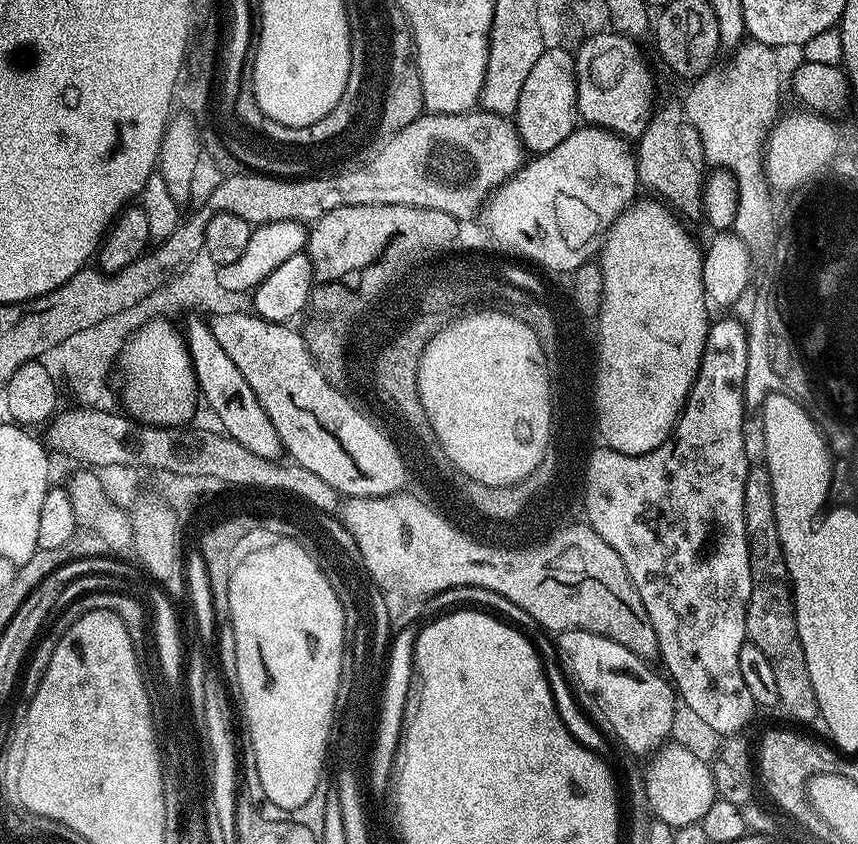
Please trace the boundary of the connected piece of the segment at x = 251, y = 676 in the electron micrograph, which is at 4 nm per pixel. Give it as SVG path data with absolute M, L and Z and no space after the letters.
M292 541L289 544L280 544L280 548L270 552L260 552L260 556L255 556L252 554L252 560L244 560L242 564L238 565L240 572L236 572L236 580L230 580L230 614L232 615L232 621L234 622L234 642L236 643L236 653L238 654L238 682L235 687L240 691L240 700L244 703L244 720L248 725L246 725L246 731L248 732L250 738L253 742L254 758L257 762L257 774L262 788L265 791L266 801L274 803L275 806L280 806L284 808L292 808L302 806L310 798L310 794L314 794L315 787L318 786L318 782L321 777L325 775L326 765L325 765L325 755L329 751L329 736L331 734L333 716L335 714L336 706L336 695L338 694L339 688L339 675L342 674L342 660L343 660L343 642L344 642L344 618L343 618L343 608L342 602L338 602L338 596L335 594L334 590L331 588L330 582L326 578L326 574L322 574L320 569L320 564L316 561L315 556L311 556L307 550L304 549L302 545L299 544L298 547L292 548Z

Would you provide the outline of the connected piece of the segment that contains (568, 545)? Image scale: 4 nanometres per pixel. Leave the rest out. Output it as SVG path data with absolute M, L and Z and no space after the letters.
M403 497L383 501L353 498L352 503L348 502L348 511L342 514L342 519L350 534L354 534L355 543L360 540L388 540L370 544L368 548L362 546L364 563L372 568L369 575L376 572L372 581L384 580L384 584L404 588L404 592L430 592L433 596L451 588L482 586L486 590L494 590L494 594L502 594L502 598L510 598L514 606L522 606L522 610L530 613L541 629L549 628L553 634L570 630L593 632L618 642L618 646L634 650L634 654L646 661L651 661L659 653L658 634L654 634L654 626L650 626L650 614L646 614L646 606L642 606L642 598L638 598L638 590L622 558L618 558L613 548L587 523L572 524L569 528L557 527L551 533L552 543L531 552L498 553L468 544L464 536L456 536L456 532L448 528L444 518L438 518L418 500Z

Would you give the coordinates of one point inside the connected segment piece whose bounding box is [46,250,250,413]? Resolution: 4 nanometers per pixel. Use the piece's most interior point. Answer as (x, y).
(84, 358)

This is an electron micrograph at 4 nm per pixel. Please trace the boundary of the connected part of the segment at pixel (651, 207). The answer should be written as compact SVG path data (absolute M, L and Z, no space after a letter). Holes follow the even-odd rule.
M640 198L640 199L637 199L637 200L636 200L636 201L635 201L635 202L633 202L633 203L631 203L631 204L629 204L629 205L628 205L628 208L627 208L627 210L626 210L626 211L624 211L624 212L623 212L623 213L622 213L622 215L621 215L621 216L620 216L620 217L618 217L618 218L617 218L617 220L616 220L616 221L615 221L615 222L614 222L614 223L612 223L612 227L611 227L611 228L609 228L609 229L608 229L608 231L607 231L607 233L606 233L606 235L605 235L605 236L604 236L604 237L603 237L603 240L602 240L602 243L604 243L604 249L602 249L602 250L601 250L601 252L598 252L598 263L599 263L599 266L600 266L600 270L601 270L601 274L602 274L602 275L603 275L603 276L604 276L604 284L605 284L605 286L606 286L606 287L607 287L607 290L608 290L608 294L607 294L607 296L609 296L609 298L610 298L610 302L609 302L609 303L608 303L608 307L607 307L607 308L605 308L605 310L604 310L604 314L605 314L605 315L606 315L606 316L607 316L607 318L605 318L605 320L604 320L604 321L602 321L602 322L601 322L601 323L599 323L599 325L598 325L598 326L599 326L599 328L600 328L600 332L602 332L602 333L603 333L603 336L601 336L601 339L602 339L602 342L603 342L603 343L604 343L604 344L605 344L605 345L609 345L609 344L610 344L610 346L611 346L611 349L612 349L612 346L613 346L613 348L614 348L614 350L615 350L615 352L614 352L614 354L615 354L615 356L614 356L614 364L615 364L615 366L612 366L612 364L606 364L606 365L605 365L605 366L604 366L604 368L603 368L603 370L602 370L602 371L601 371L601 377L600 377L600 392L601 392L601 393L600 393L600 394L599 394L599 404L600 404L600 408L601 408L601 409L602 409L602 411L600 411L600 416L601 416L601 423L602 423L602 424L603 424L603 426L604 426L604 433L607 433L607 436L608 436L608 440L611 440L611 441L612 441L612 448L613 448L613 449L614 449L614 450L618 450L618 451L619 451L619 452L621 452L621 453L622 453L622 454L626 454L626 455L627 455L627 456L641 456L641 455L642 455L642 454L646 454L646 453L647 453L647 452L653 452L653 451L654 451L654 449L656 449L656 448L657 448L657 447L658 447L658 446L662 446L662 442L663 442L663 441L664 441L664 440L667 440L667 439L668 439L668 437L669 437L669 436L671 436L671 434L672 434L672 430L673 430L673 428L675 428L675 427L676 427L676 420L677 420L677 418L679 418L679 417L680 417L680 411L681 411L681 410L683 410L683 409L684 409L684 403L685 403L685 402L686 402L686 398L687 398L687 397L688 397L688 395L689 395L689 394L690 394L690 390L691 390L691 389L692 389L692 383L693 383L693 382L695 382L695 381L696 381L696 375L697 375L697 374L698 374L698 366L699 366L699 365L700 365L700 363L701 363L701 362L702 362L702 350L703 350L703 349L704 349L704 347L705 347L705 346L706 346L706 334L707 334L707 333L708 333L708 325L709 325L709 323L710 323L710 315L709 315L709 316L708 316L708 308L709 308L709 309L710 309L710 304L709 304L709 301L708 301L708 300L707 300L707 299L706 299L706 297L705 297L705 295L704 295L704 290L703 290L703 282L702 282L702 266L703 266L703 255L702 255L702 248L701 248L701 245L700 245L700 244L699 244L699 246L698 246L698 245L696 245L696 244L695 244L695 242L694 242L694 241L692 241L692 236L691 236L691 234L690 234L690 233L688 233L688 232L687 232L687 230L686 230L686 229L684 229L684 228L683 228L683 226L684 226L684 227L685 227L685 225L684 225L684 224L683 224L683 223L681 223L681 221L680 221L680 220L679 220L679 219L678 219L678 216L677 216L677 213L676 213L676 212L675 212L675 211L673 211L673 209L672 209L672 208L671 208L671 207L669 207L669 205L668 205L668 204L666 204L666 203L664 203L664 202L661 202L661 201L660 201L660 200L659 200L659 199L656 199L656 198L649 198L649 199L650 199L650 200L643 200L643 198ZM612 312L617 312L617 314L618 314L618 315L619 315L619 316L620 316L620 321L619 321L619 323L618 323L618 324L619 324L619 327L620 327L620 328L622 328L622 327L624 327L624 329L622 329L622 330L621 330L621 332L620 332L620 340L616 340L616 341L614 341L614 340L615 340L615 338L616 338L616 329L618 329L618 324L617 324L617 323L616 323L616 322L614 322L614 321L612 321L612 320L610 320L610 318L609 318L609 314L610 314L610 313L612 313Z

